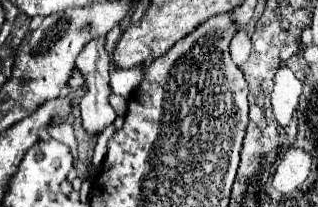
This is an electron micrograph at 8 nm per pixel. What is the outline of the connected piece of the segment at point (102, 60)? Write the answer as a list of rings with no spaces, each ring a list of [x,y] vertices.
[[[92,39],[76,59],[76,67],[84,75],[88,85],[88,91],[80,101],[82,125],[92,135],[100,135],[100,131],[116,119],[116,113],[108,103],[108,65],[110,57],[104,51],[104,39]]]

